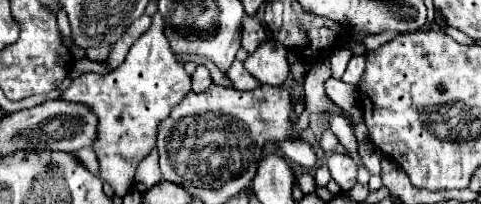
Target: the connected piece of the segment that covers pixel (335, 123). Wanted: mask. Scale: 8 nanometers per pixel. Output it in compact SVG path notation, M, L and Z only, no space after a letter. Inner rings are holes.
M329 110L329 128L331 128L333 134L339 138L341 146L345 148L345 152L351 154L357 164L361 164L361 162L359 162L359 156L357 156L357 140L355 140L355 136L353 136L353 130L351 130L349 120L343 118L341 114Z

